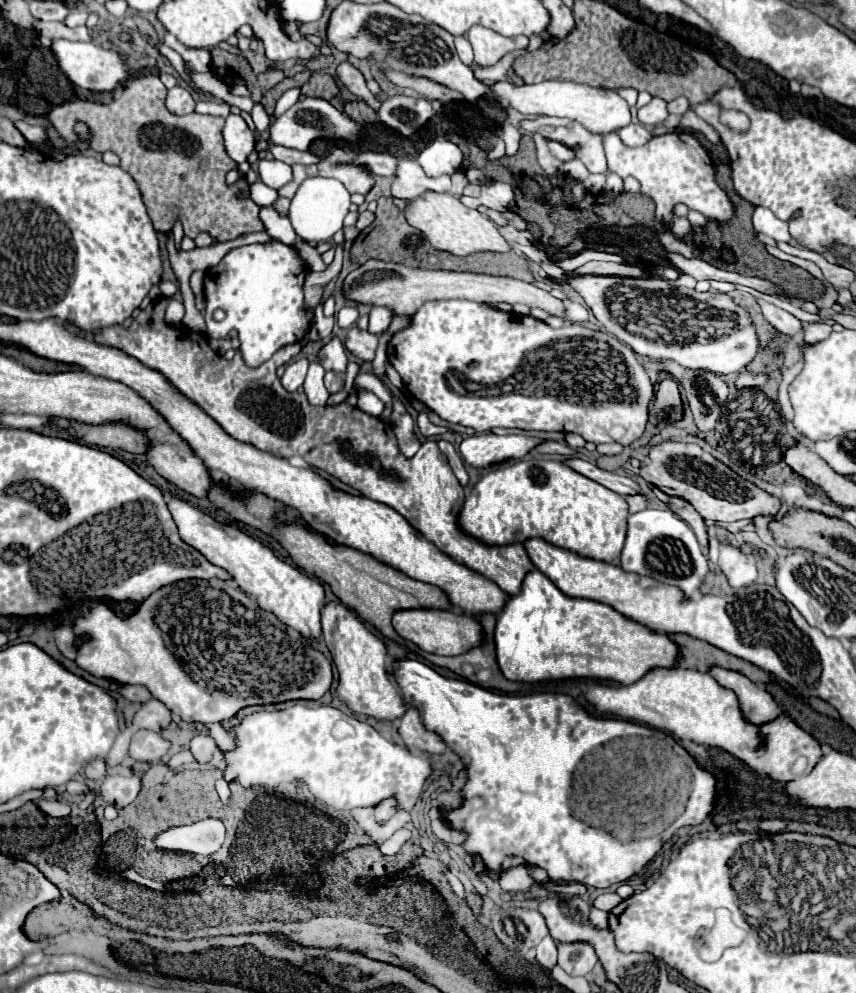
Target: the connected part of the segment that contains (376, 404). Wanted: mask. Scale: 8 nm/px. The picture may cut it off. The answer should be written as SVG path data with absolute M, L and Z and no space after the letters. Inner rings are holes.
M356 389L356 395L358 395L358 407L368 413L368 415L374 415L374 417L380 417L382 409L384 409L384 403L370 391L364 391L364 389Z

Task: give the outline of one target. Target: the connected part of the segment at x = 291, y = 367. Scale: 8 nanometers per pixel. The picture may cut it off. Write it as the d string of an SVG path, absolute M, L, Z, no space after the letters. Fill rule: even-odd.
M304 357L288 363L288 365L286 365L286 371L284 371L282 379L280 379L280 381L282 381L282 387L284 387L286 391L296 391L296 389L300 389L302 383L304 383L306 371L308 371L308 359L304 359Z

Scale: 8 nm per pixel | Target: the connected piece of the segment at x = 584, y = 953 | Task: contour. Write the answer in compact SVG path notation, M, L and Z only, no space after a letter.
M560 943L558 945L558 965L572 977L588 975L598 957L590 943Z

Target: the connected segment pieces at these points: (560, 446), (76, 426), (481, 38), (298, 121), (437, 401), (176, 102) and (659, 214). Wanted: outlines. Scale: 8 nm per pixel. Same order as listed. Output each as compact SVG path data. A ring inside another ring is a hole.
M546 441L546 443L538 445L534 449L534 453L540 453L540 455L562 455L562 457L568 457L568 459L572 455L576 455L576 451L570 449L564 441Z
M54 419L60 427L68 429L74 437L84 439L86 443L96 443L102 447L112 447L112 449L124 449L130 453L144 453L146 451L146 437L120 423L108 423L108 425L84 425L76 421L66 421L66 419Z
M474 25L468 31L468 39L474 47L474 63L480 67L492 67L506 53L524 49L528 45L528 37L504 37L482 25Z
M306 97L292 105L282 117L272 121L270 125L270 141L274 145L298 149L298 151L308 151L310 145L318 139L330 139L330 141L344 141L348 145L354 145L362 139L362 125L348 117L344 111L338 111L330 101L326 99L316 99L316 97Z
M430 301L412 317L410 327L398 331L388 343L388 361L400 373L404 387L430 411L454 425L472 427L478 433L492 427L576 433L586 441L630 445L642 437L648 421L648 403L654 385L638 363L636 353L614 335L582 325L552 329L518 313L502 313L474 301Z
M174 87L174 89L168 91L166 107L174 115L188 115L188 113L194 111L194 99L192 99L192 95L190 95L188 89Z
M666 133L652 137L646 145L628 149L616 135L604 137L604 151L608 159L608 171L620 177L632 175L638 179L640 189L656 205L656 221L668 227L672 223L672 209L684 203L688 209L702 213L708 220L732 219L733 205L728 193L716 183L714 165L708 151L696 141L692 133ZM732 215L732 216L731 216Z

